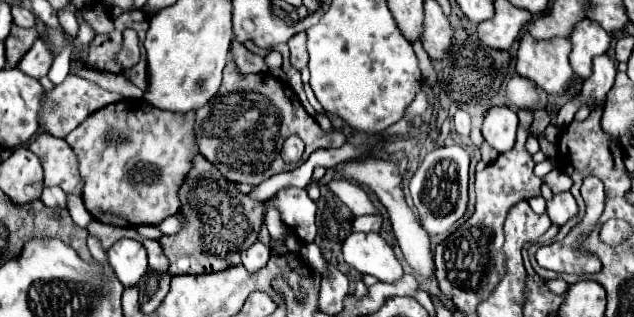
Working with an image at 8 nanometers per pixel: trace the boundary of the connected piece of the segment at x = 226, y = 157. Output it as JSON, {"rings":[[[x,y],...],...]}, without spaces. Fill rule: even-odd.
{"rings":[[[227,62],[223,70],[223,84],[213,100],[197,110],[195,140],[199,152],[215,164],[221,174],[231,182],[261,184],[279,172],[289,172],[299,164],[285,164],[281,158],[281,146],[285,138],[299,136],[305,142],[303,160],[319,148],[341,148],[345,136],[339,130],[325,132],[313,116],[305,112],[289,84],[273,78],[269,72],[241,76],[233,62]]]}

